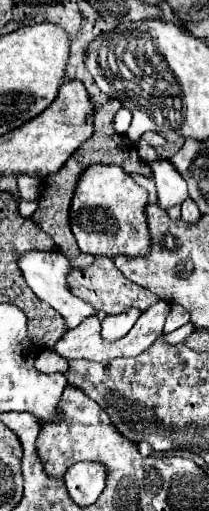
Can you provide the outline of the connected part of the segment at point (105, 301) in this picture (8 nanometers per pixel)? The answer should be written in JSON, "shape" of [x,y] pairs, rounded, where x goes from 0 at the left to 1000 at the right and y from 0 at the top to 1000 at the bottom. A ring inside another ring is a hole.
{"shape":[[[459,503],[450,515],[411,526],[335,523],[335,530],[325,530],[325,566],[364,581],[421,589],[450,605],[507,609],[526,616],[555,616],[555,613],[574,613],[612,601],[660,601],[670,609],[699,609],[708,601],[727,601],[756,589],[756,581],[727,569],[612,550],[574,530],[555,530],[555,523],[536,519],[536,507],[517,507],[517,503]]]}

